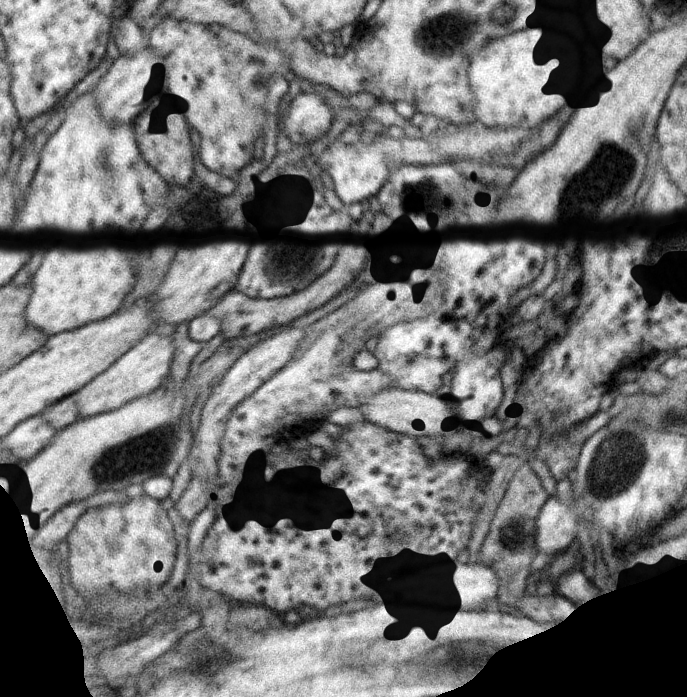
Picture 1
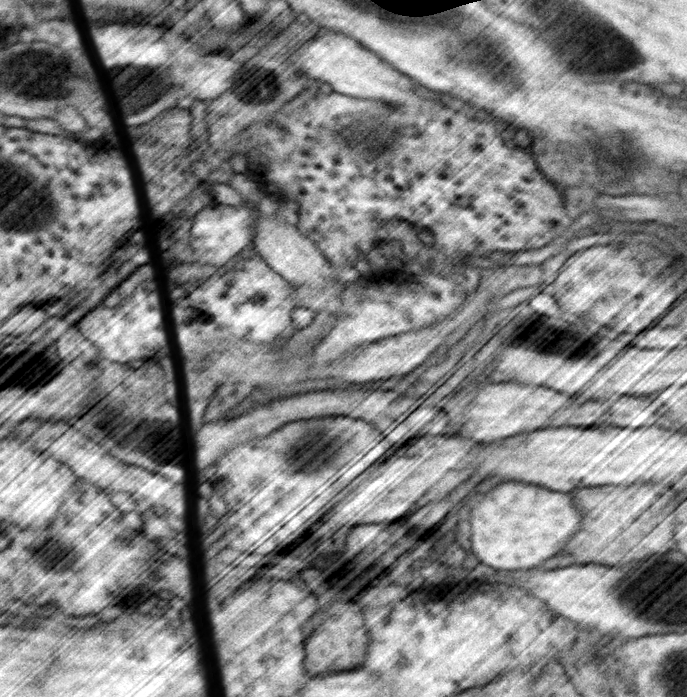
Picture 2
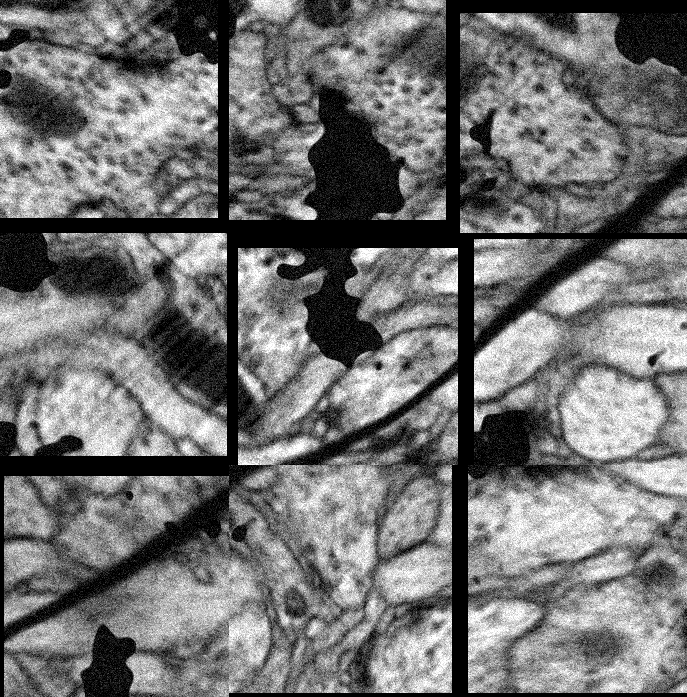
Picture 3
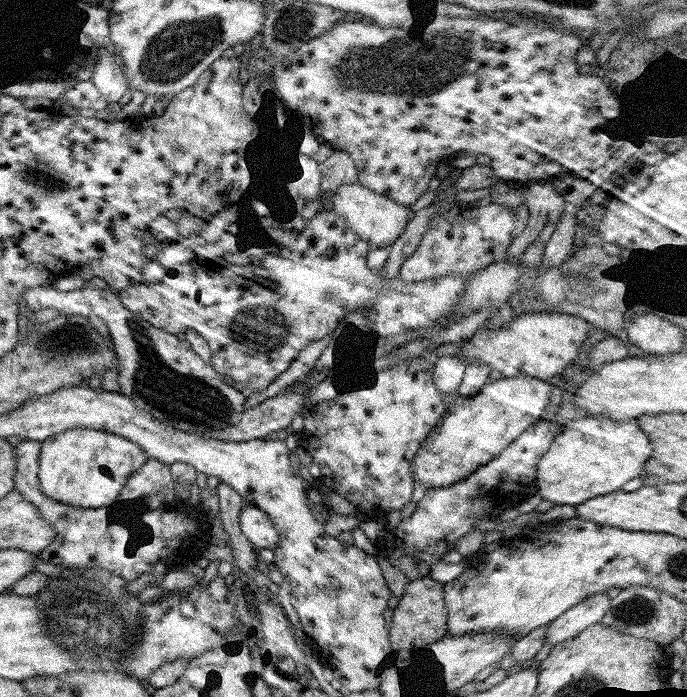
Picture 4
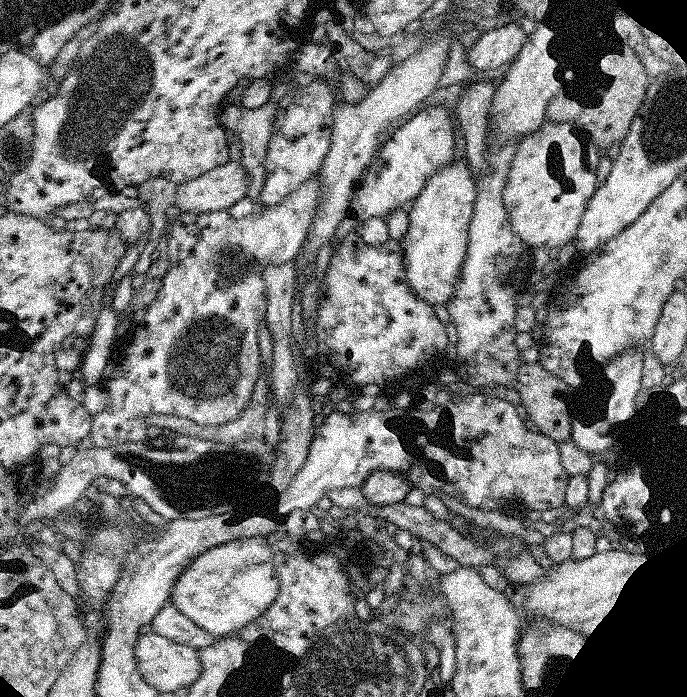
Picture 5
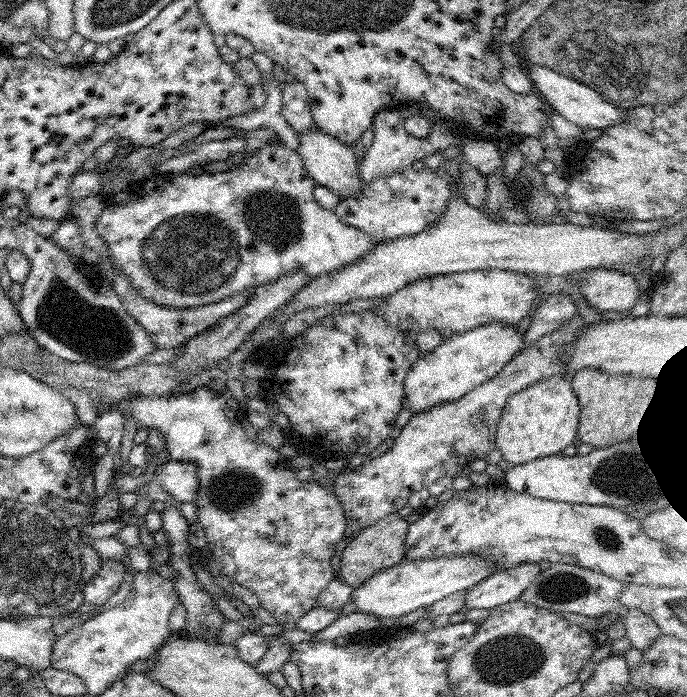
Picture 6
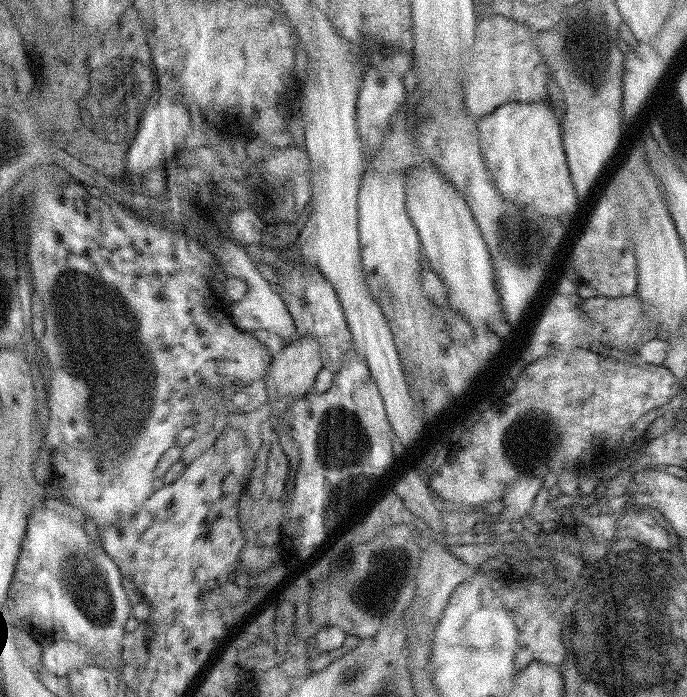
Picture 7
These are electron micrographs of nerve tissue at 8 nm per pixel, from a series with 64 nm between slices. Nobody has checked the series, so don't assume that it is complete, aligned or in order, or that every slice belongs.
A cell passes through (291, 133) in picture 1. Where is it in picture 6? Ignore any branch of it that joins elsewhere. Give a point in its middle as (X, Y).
(178, 480)

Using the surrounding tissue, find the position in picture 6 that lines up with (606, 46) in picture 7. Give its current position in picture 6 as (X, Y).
(631, 493)

